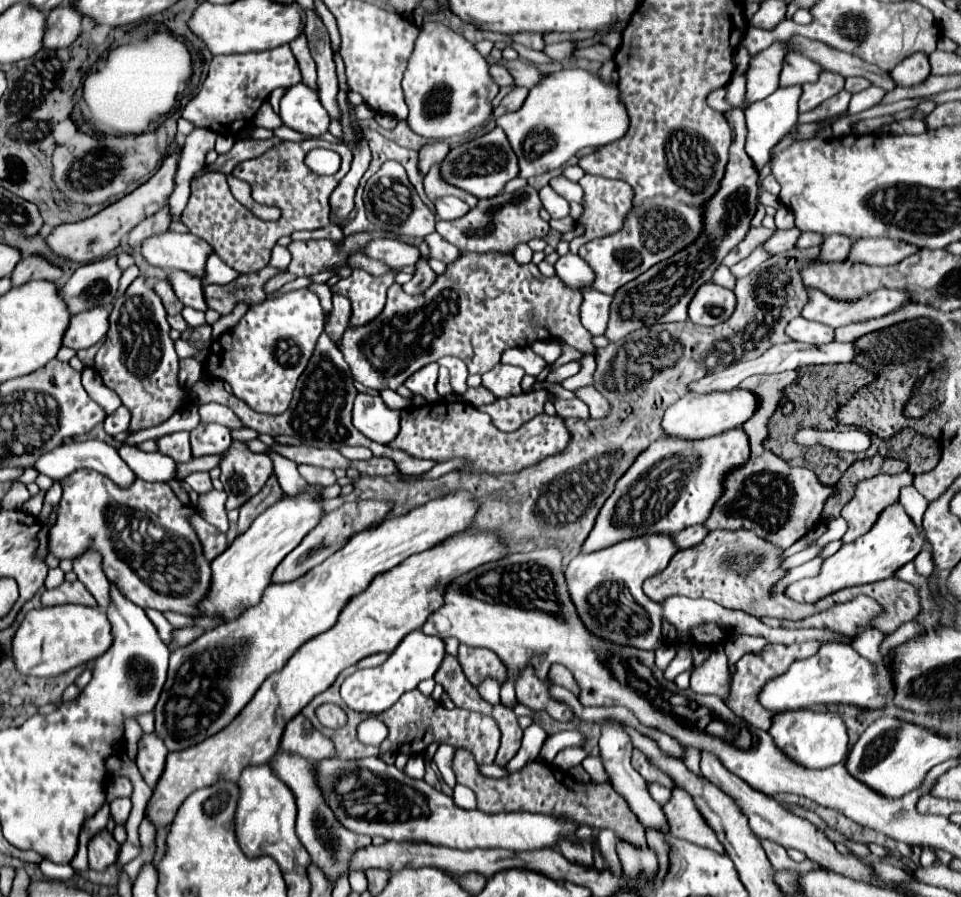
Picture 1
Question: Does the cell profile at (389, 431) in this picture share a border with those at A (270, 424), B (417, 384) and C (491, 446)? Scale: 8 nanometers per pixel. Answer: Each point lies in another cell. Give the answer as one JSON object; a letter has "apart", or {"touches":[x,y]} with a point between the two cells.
{"A":{"touches":[359,430]},"B":"apart","C":{"touches":[399,428]}}

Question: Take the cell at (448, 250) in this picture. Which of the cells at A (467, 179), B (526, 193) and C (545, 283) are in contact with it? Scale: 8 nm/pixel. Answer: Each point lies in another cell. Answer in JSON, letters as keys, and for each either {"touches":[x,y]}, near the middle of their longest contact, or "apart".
{"A":"apart","B":{"touches":[448,242]},"C":{"touches":[457,260]}}

